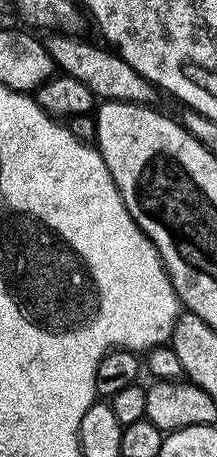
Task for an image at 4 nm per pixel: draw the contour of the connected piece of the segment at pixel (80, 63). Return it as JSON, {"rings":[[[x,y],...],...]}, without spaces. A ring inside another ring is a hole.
{"rings":[[[51,33],[46,36],[45,42],[49,53],[53,57],[56,68],[64,75],[77,77],[81,85],[89,85],[95,94],[96,100],[110,101],[116,99],[122,103],[154,104],[157,88],[144,75],[137,73],[123,59],[122,55],[106,46],[98,47],[95,43],[86,43],[83,37],[76,37],[68,33]],[[107,50],[107,51],[106,51]]]}

